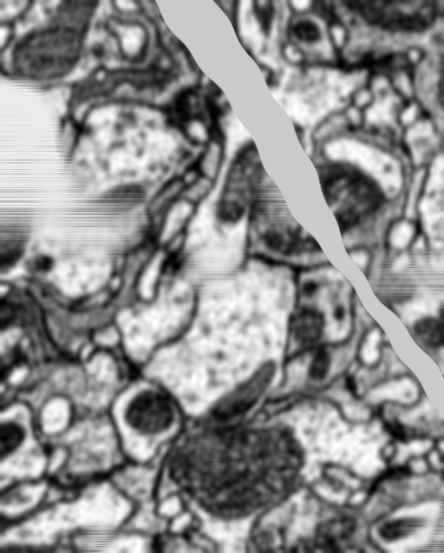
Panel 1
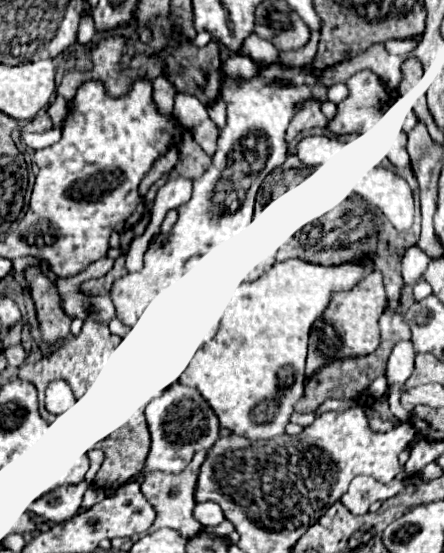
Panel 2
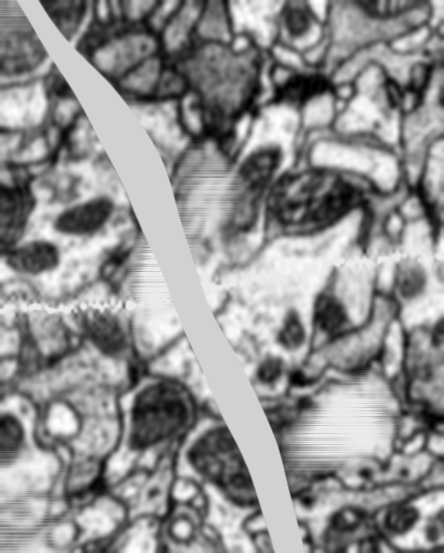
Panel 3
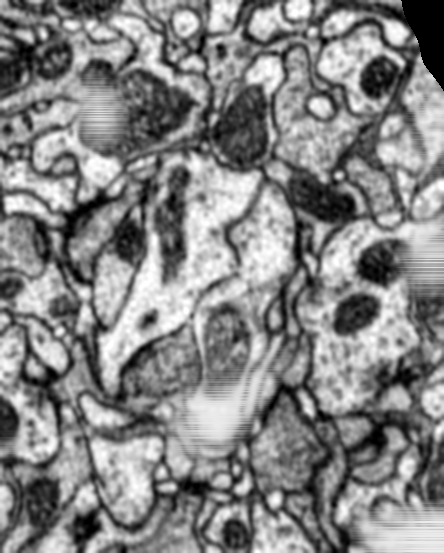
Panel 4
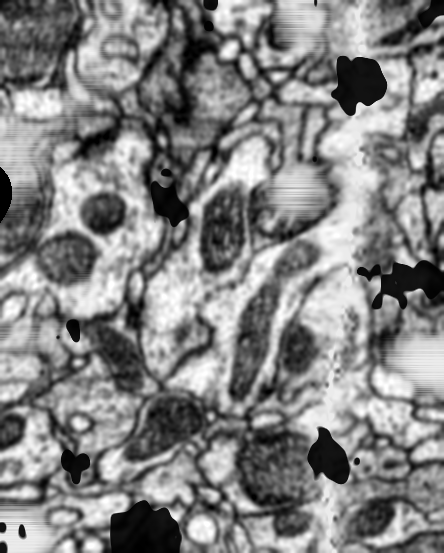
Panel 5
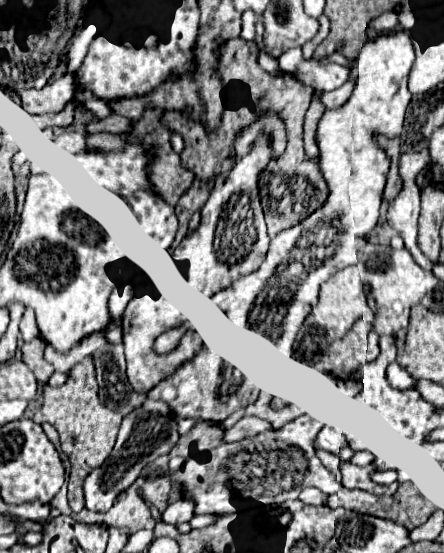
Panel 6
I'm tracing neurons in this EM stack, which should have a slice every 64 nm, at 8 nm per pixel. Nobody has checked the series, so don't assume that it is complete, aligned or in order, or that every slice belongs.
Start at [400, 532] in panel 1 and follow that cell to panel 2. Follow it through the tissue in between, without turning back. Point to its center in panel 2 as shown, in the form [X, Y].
[417, 539]

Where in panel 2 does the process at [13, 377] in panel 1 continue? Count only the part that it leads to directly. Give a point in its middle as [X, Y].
[15, 356]

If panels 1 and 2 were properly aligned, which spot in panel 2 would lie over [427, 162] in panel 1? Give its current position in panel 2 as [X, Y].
[434, 182]

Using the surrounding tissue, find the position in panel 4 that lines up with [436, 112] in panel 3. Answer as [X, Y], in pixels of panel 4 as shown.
[61, 485]

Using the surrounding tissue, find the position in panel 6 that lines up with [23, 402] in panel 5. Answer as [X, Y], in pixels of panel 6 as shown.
[23, 420]

